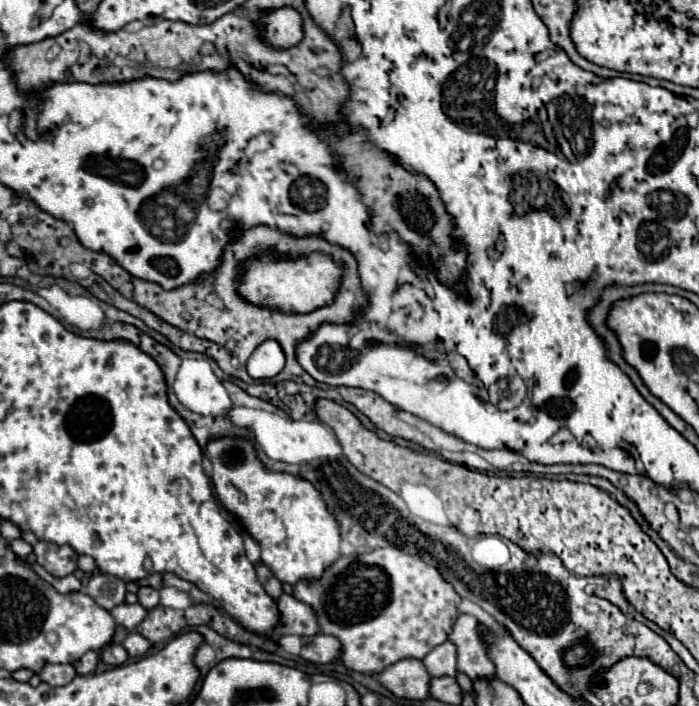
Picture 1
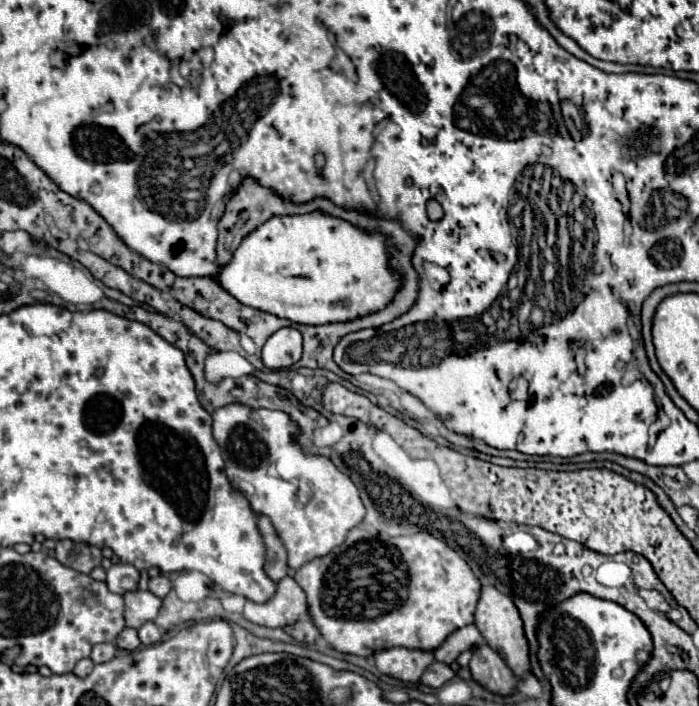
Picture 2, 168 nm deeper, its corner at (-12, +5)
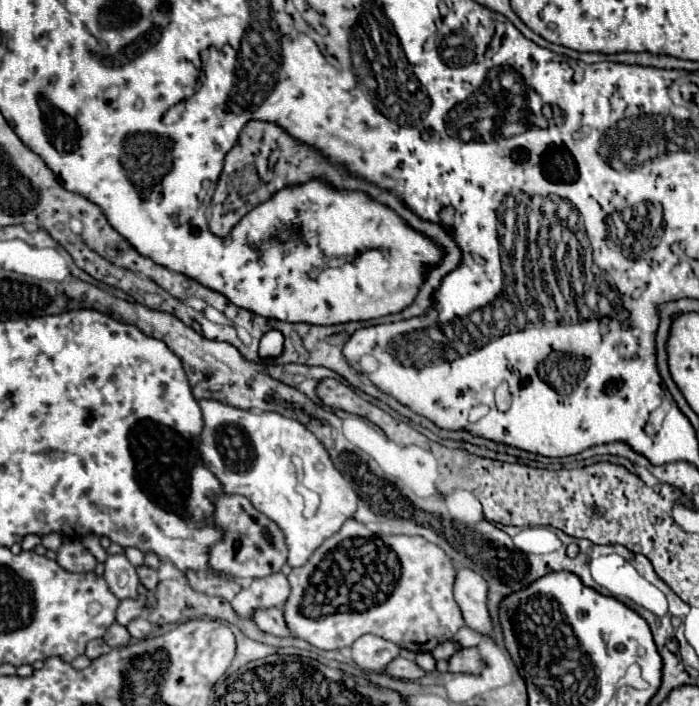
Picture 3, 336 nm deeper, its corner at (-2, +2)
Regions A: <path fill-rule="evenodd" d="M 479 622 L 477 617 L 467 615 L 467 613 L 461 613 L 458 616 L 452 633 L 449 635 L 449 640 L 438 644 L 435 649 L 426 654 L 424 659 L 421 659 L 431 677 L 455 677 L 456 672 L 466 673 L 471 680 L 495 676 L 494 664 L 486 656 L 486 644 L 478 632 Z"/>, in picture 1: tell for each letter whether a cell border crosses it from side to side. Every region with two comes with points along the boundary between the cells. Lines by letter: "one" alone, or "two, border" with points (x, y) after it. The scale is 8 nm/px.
A: two, border (448, 640), (456, 647), (457, 671)

